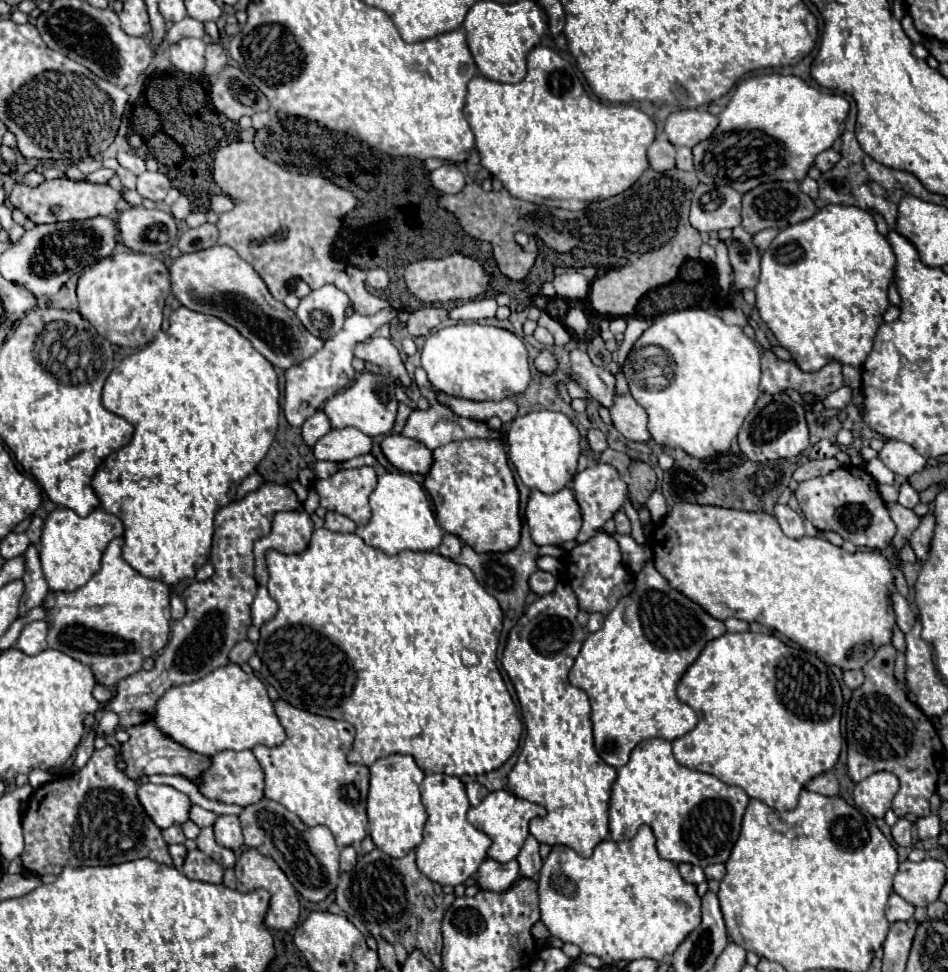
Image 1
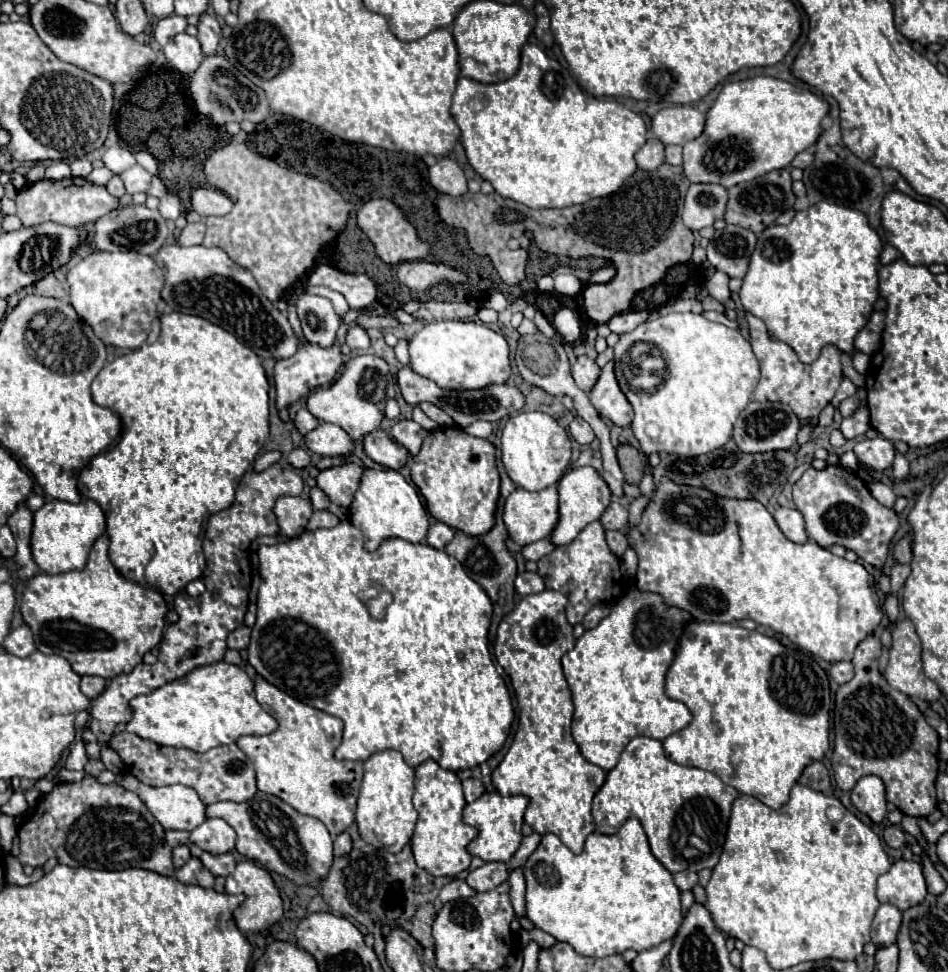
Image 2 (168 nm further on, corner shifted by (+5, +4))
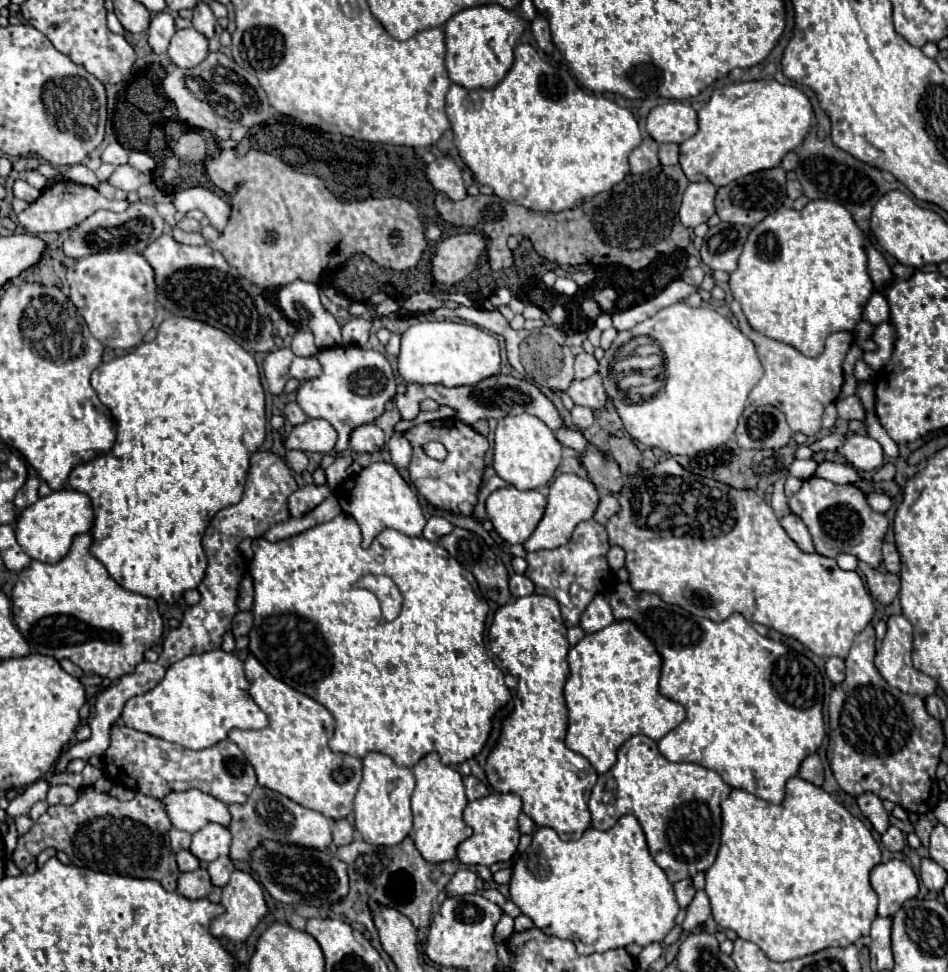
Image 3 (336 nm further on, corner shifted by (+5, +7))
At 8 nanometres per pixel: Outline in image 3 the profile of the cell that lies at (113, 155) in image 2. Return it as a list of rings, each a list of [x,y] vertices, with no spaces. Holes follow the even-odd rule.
[[[111,143],[101,153],[101,161],[103,163],[113,163],[113,165],[123,165],[123,163],[127,163],[127,151],[119,143]]]

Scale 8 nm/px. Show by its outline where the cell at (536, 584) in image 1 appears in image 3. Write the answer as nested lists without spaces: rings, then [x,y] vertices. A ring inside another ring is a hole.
[[[511,575],[509,589],[511,589],[511,595],[513,597],[525,597],[525,595],[531,595],[533,593],[535,585],[525,575]]]

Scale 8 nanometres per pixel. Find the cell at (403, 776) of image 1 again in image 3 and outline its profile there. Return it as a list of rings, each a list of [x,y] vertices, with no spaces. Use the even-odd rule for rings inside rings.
[[[371,751],[363,759],[363,781],[355,795],[355,827],[361,833],[363,841],[371,845],[391,847],[401,843],[413,825],[411,815],[411,793],[415,789],[415,777],[409,767],[399,767],[391,757]]]

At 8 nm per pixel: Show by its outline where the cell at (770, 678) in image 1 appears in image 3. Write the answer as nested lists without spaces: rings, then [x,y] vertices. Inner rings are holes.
[[[619,583],[619,585],[613,589],[609,603],[611,603],[611,609],[613,609],[615,621],[631,621],[631,623],[635,623],[635,625],[639,627],[639,631],[645,633],[645,635],[653,641],[657,653],[659,653],[661,659],[663,659],[661,679],[659,679],[659,693],[661,693],[663,697],[667,697],[667,699],[673,699],[673,701],[681,703],[681,705],[685,707],[685,711],[687,711],[685,721],[683,721],[681,725],[677,725],[673,731],[669,731],[669,733],[657,743],[661,755],[663,755],[665,759],[677,761],[677,763],[679,763],[679,761],[689,761],[689,763],[703,765],[703,767],[707,767],[707,769],[711,769],[711,771],[717,771],[729,787],[749,791],[749,793],[753,793],[755,797],[761,797],[761,799],[765,799],[765,801],[769,801],[769,803],[775,803],[775,805],[781,803],[783,797],[785,797],[785,783],[787,783],[787,779],[791,779],[791,777],[797,775],[801,761],[803,761],[807,755],[815,753],[815,751],[819,749],[823,737],[825,737],[825,723],[823,723],[823,677],[821,677],[819,669],[817,669],[805,655],[795,653],[795,651],[791,651],[789,647],[785,647],[783,643],[771,641],[769,637],[761,637],[761,635],[745,621],[745,617],[743,617],[741,613],[733,613],[729,619],[725,619],[725,621],[721,621],[721,623],[715,623],[715,621],[705,619],[705,617],[695,617],[695,615],[691,615],[689,611],[681,609],[679,605],[669,605],[669,603],[665,603],[663,599],[659,599],[659,597],[653,595],[653,593],[637,593],[637,591],[633,591],[627,583]]]

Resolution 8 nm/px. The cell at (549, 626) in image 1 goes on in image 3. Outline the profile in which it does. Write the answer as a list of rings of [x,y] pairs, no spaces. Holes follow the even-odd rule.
[[[527,595],[499,607],[489,629],[489,649],[517,681],[513,711],[501,723],[497,745],[487,757],[485,775],[493,791],[515,793],[537,827],[551,827],[563,841],[579,839],[591,827],[587,801],[597,773],[591,763],[565,747],[567,707],[563,685],[569,679],[567,629],[555,599]]]

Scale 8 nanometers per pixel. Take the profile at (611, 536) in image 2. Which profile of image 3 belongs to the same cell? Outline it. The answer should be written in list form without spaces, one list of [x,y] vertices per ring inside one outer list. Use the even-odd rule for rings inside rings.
[[[611,547],[609,553],[607,553],[607,561],[609,561],[609,567],[613,573],[617,573],[623,563],[625,563],[625,551],[621,547]]]

